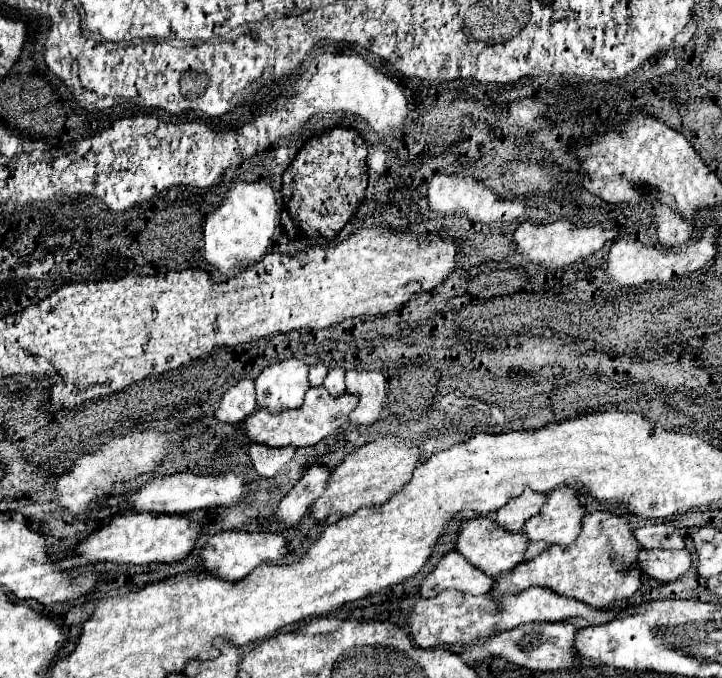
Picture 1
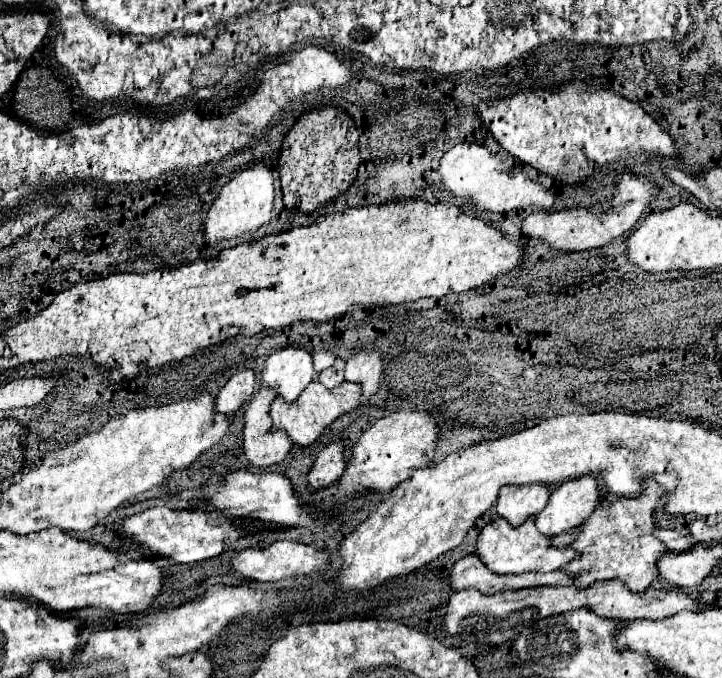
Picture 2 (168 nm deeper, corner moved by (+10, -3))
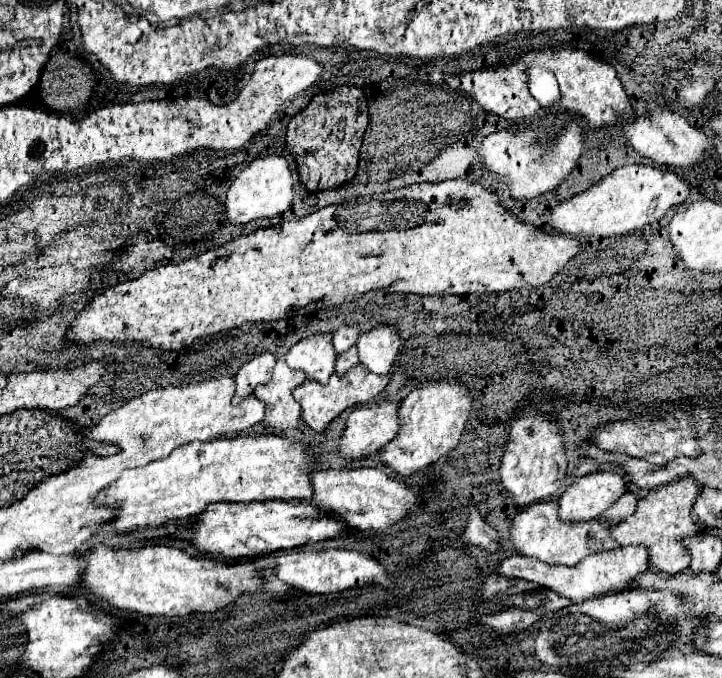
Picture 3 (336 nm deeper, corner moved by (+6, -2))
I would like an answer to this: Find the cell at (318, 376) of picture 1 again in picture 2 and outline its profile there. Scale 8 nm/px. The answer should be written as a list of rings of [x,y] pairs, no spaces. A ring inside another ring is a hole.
[[[318,352],[312,358],[314,358],[314,370],[316,372],[322,372],[322,370],[330,368],[334,364],[334,360],[336,360],[336,356],[332,352]]]

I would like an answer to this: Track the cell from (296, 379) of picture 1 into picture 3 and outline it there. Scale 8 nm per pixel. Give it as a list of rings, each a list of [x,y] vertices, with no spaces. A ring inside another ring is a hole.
[[[318,333],[302,339],[286,355],[288,367],[302,369],[308,379],[316,379],[320,383],[328,383],[334,373],[336,359],[338,355],[332,345],[332,333]]]

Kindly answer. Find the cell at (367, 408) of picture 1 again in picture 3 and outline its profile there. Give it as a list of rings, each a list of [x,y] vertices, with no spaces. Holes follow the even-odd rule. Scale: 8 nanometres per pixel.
[[[380,325],[360,335],[356,347],[360,363],[364,363],[372,373],[386,375],[400,351],[400,335],[394,327]]]

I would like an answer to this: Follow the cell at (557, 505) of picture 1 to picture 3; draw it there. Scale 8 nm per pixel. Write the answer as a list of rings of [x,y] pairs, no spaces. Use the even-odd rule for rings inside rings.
[[[598,471],[576,479],[560,497],[560,519],[588,521],[598,519],[612,503],[626,493],[624,477]]]

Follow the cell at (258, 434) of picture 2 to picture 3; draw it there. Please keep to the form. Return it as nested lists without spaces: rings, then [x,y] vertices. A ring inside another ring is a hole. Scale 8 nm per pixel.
[[[284,357],[278,359],[274,367],[274,375],[268,383],[262,383],[256,387],[254,395],[266,403],[266,427],[284,431],[292,429],[300,423],[300,403],[292,397],[292,391],[306,381],[304,371],[290,369],[284,361]]]

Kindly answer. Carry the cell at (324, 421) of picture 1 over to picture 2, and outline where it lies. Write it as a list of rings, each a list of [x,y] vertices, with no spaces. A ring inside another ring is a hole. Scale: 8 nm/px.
[[[318,380],[310,382],[306,386],[306,390],[300,394],[298,402],[296,404],[286,404],[284,400],[276,398],[272,402],[272,408],[270,408],[270,418],[272,418],[272,428],[274,430],[284,430],[288,432],[290,440],[296,444],[296,446],[308,446],[312,444],[322,432],[326,426],[330,426],[338,416],[354,410],[358,406],[358,398],[360,398],[360,386],[358,384],[352,384],[352,382],[342,382],[338,388],[334,388],[332,392],[328,392]]]

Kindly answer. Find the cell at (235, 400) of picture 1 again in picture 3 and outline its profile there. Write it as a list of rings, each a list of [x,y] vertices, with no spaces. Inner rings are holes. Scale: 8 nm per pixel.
[[[272,353],[256,355],[252,361],[244,363],[236,373],[236,395],[232,403],[240,403],[248,393],[254,393],[256,385],[266,383],[272,377],[272,369],[276,365],[276,357]]]

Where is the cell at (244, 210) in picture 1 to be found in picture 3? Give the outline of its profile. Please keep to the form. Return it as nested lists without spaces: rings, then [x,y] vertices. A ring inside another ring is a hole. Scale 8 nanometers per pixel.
[[[268,155],[252,161],[228,189],[228,219],[230,223],[248,223],[254,219],[274,217],[290,209],[294,199],[294,177],[288,161],[278,155]]]

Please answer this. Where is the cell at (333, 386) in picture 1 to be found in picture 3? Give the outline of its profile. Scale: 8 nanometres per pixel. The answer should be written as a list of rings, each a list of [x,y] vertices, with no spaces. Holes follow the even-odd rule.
[[[350,347],[346,353],[342,353],[340,357],[338,357],[338,361],[336,361],[336,373],[338,375],[344,375],[348,369],[352,369],[352,367],[356,367],[360,363],[360,359],[358,359],[358,351],[356,351],[356,347]]]

